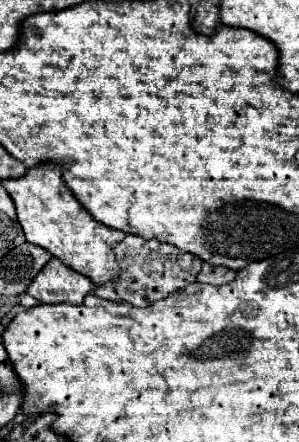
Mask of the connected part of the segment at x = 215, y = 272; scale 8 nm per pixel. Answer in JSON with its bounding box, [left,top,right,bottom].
[197,263,235,285]

